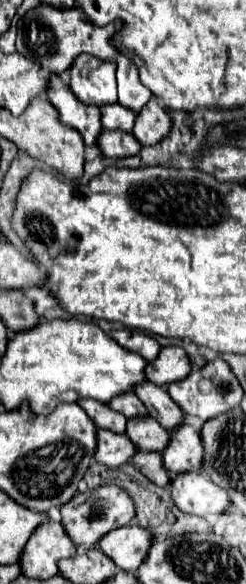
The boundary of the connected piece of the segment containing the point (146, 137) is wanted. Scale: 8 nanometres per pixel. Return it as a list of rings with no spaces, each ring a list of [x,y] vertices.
[[[151,99],[147,107],[143,107],[143,111],[139,111],[135,117],[133,137],[141,145],[155,145],[169,133],[169,129],[171,129],[171,119],[167,111],[155,99]]]

